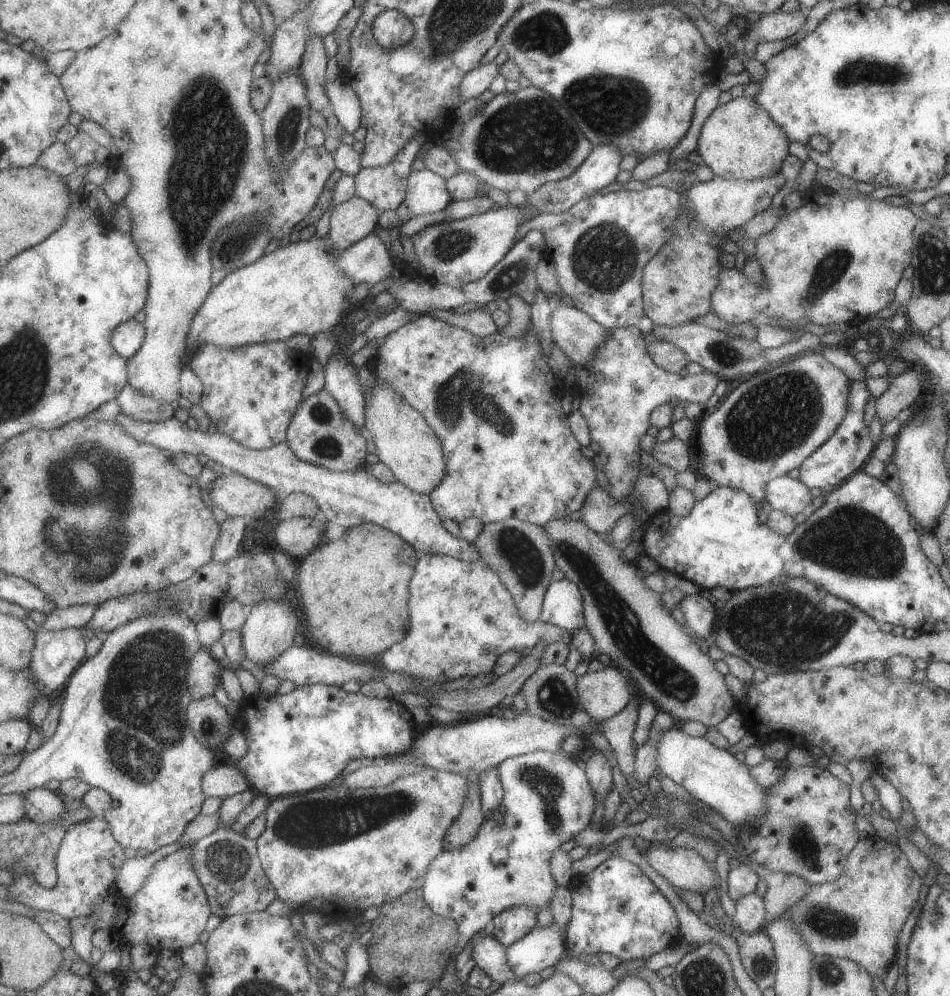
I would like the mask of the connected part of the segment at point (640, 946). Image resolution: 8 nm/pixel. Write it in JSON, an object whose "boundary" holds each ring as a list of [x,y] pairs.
{"boundary":[[[615,853],[592,872],[579,874],[570,886],[574,910],[568,928],[569,949],[576,955],[608,952],[622,961],[645,960],[681,942],[677,914],[665,894],[636,863]]]}

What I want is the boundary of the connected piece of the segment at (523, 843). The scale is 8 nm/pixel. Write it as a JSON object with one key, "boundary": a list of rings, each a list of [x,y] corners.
{"boundary":[[[538,750],[518,757],[508,758],[498,766],[500,778],[506,789],[504,813],[506,822],[500,824],[495,819],[484,822],[478,838],[460,850],[446,851],[432,862],[425,886],[428,904],[440,915],[454,918],[460,924],[462,942],[456,955],[459,956],[472,938],[493,925],[498,914],[516,906],[530,906],[538,914],[551,908],[560,887],[554,872],[552,858],[570,840],[574,840],[590,824],[594,812],[594,791],[586,780],[583,764],[567,752]]]}

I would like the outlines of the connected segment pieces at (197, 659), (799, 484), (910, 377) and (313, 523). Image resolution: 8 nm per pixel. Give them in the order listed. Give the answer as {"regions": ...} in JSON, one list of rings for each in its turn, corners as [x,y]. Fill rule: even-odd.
{"regions":[[[[205,648],[196,654],[188,672],[191,692],[196,700],[214,696],[218,685],[222,685],[224,669],[222,661],[216,659],[210,650]]],[[[784,475],[768,482],[764,501],[772,508],[792,515],[804,513],[806,508],[812,504],[810,488],[799,479],[792,479]]],[[[911,366],[902,374],[893,376],[888,390],[875,400],[875,416],[880,418],[883,425],[894,420],[902,410],[914,405],[924,386],[920,367]]],[[[296,517],[276,526],[275,542],[282,550],[296,558],[307,558],[326,543],[327,519]]]]}

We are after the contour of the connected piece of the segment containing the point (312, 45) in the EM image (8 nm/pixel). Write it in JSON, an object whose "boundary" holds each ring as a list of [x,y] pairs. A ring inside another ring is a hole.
{"boundary":[[[320,34],[308,40],[302,72],[309,88],[309,97],[314,111],[326,115],[326,108],[332,103],[328,96],[328,68],[331,58],[326,54],[326,44]]]}

